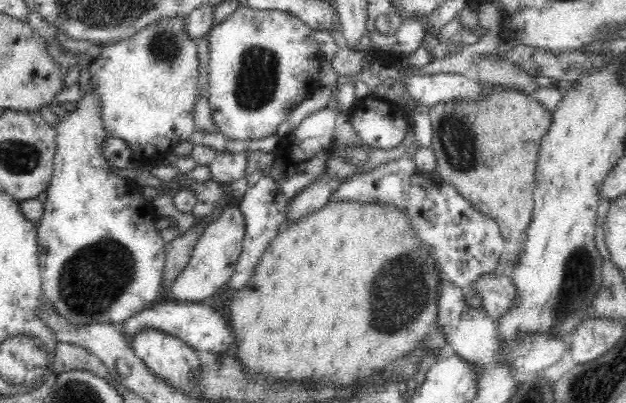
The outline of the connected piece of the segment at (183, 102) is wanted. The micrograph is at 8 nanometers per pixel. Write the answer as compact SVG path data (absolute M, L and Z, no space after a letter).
M182 16L157 19L132 37L108 44L90 64L90 88L100 97L100 114L105 133L107 137L124 139L136 165L156 162L182 141L191 139L191 135L196 132L193 112L199 93L200 62L197 42L188 37L184 25L186 18Z

